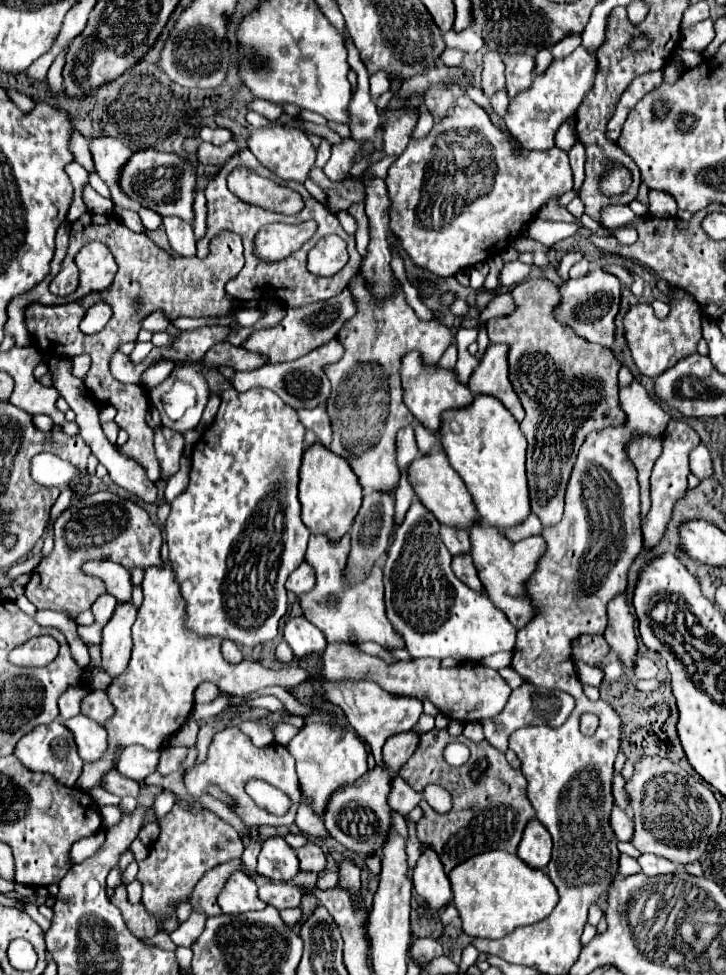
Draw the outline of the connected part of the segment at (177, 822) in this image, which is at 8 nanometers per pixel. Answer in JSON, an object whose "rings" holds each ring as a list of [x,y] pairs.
{"rings":[[[175,804],[173,810],[159,822],[159,826],[161,834],[151,846],[151,854],[143,862],[139,862],[137,880],[143,884],[145,908],[149,908],[149,912],[161,914],[165,924],[163,930],[173,932],[179,926],[175,920],[175,912],[167,914],[165,918],[165,910],[171,910],[173,902],[185,902],[193,886],[207,870],[219,866],[221,862],[241,858],[243,844],[239,842],[237,830],[223,822],[219,816],[215,816],[211,810],[189,814],[179,804]]]}

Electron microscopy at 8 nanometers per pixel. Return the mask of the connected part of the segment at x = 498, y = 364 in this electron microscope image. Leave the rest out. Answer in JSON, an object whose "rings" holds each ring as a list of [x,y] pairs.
{"rings":[[[489,344],[479,366],[469,378],[469,390],[473,394],[489,394],[503,402],[503,406],[515,416],[517,422],[523,420],[523,406],[509,382],[509,362],[507,362],[509,346],[505,344]]]}

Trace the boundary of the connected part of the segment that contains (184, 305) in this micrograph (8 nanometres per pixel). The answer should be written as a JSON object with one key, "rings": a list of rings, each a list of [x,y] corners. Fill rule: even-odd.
{"rings":[[[85,212],[79,220],[71,224],[69,246],[67,256],[63,260],[61,272],[53,278],[49,290],[59,294],[59,296],[69,296],[75,292],[75,255],[82,246],[91,240],[103,242],[111,254],[115,256],[115,262],[119,266],[115,280],[111,282],[109,288],[97,294],[89,294],[81,300],[63,304],[63,306],[29,306],[25,316],[27,316],[27,330],[31,334],[33,344],[41,354],[55,354],[59,352],[61,346],[67,346],[67,358],[75,358],[79,354],[89,354],[91,356],[91,368],[87,376],[83,378],[83,386],[87,394],[91,396],[93,402],[101,406],[113,406],[117,410],[115,422],[127,430],[129,440],[127,444],[119,446],[119,454],[125,458],[131,458],[139,462],[151,482],[161,480],[161,466],[157,462],[155,450],[153,450],[153,430],[145,422],[145,414],[149,410],[149,398],[143,386],[137,384],[123,384],[117,382],[109,370],[109,360],[111,354],[119,350],[121,344],[137,340],[137,332],[141,330],[139,320],[155,310],[163,310],[169,320],[175,320],[179,316],[187,318],[221,318],[221,316],[235,316],[239,304],[231,300],[225,294],[225,282],[235,278],[239,270],[243,268],[243,244],[241,236],[235,232],[221,232],[212,240],[210,253],[205,260],[199,260],[197,256],[191,258],[181,258],[181,256],[171,256],[167,250],[157,246],[145,232],[133,232],[113,216],[105,214],[95,214],[95,212]],[[97,302],[107,302],[113,308],[113,316],[107,322],[107,326],[97,332],[97,334],[83,334],[79,324],[85,316],[85,310],[91,304]]]}

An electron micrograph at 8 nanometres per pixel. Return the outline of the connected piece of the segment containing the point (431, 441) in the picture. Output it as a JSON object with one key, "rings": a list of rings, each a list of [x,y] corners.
{"rings":[[[419,422],[413,424],[413,430],[415,430],[415,438],[417,438],[417,446],[419,446],[421,454],[429,454],[429,452],[441,448],[441,444],[439,444],[437,436],[433,434],[433,430],[425,430],[425,426],[421,426]]]}

